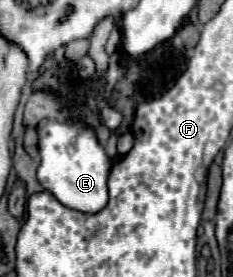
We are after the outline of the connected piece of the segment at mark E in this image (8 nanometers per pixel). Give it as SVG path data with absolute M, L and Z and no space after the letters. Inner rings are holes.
M47 119L37 125L37 133L41 155L37 169L39 183L69 209L77 209L81 213L101 211L107 205L107 175L111 161L99 143L95 129L85 123L59 123L55 119Z

